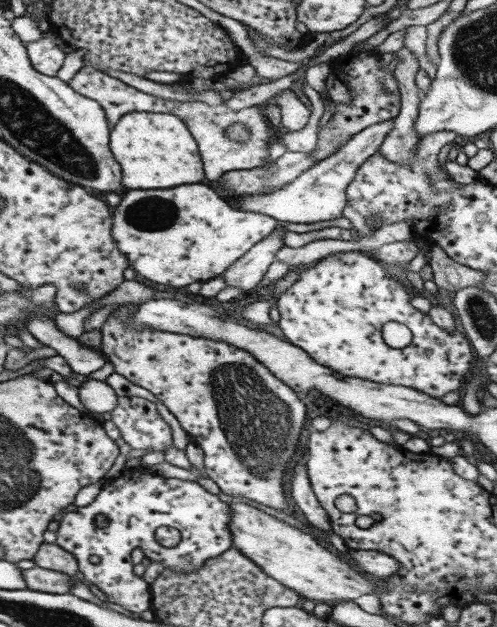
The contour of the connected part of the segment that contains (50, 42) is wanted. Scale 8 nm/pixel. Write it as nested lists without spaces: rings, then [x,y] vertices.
[[[43,32],[40,38],[24,44],[32,67],[52,77],[57,76],[66,57],[66,52],[61,51],[55,43],[55,36],[52,32]]]

